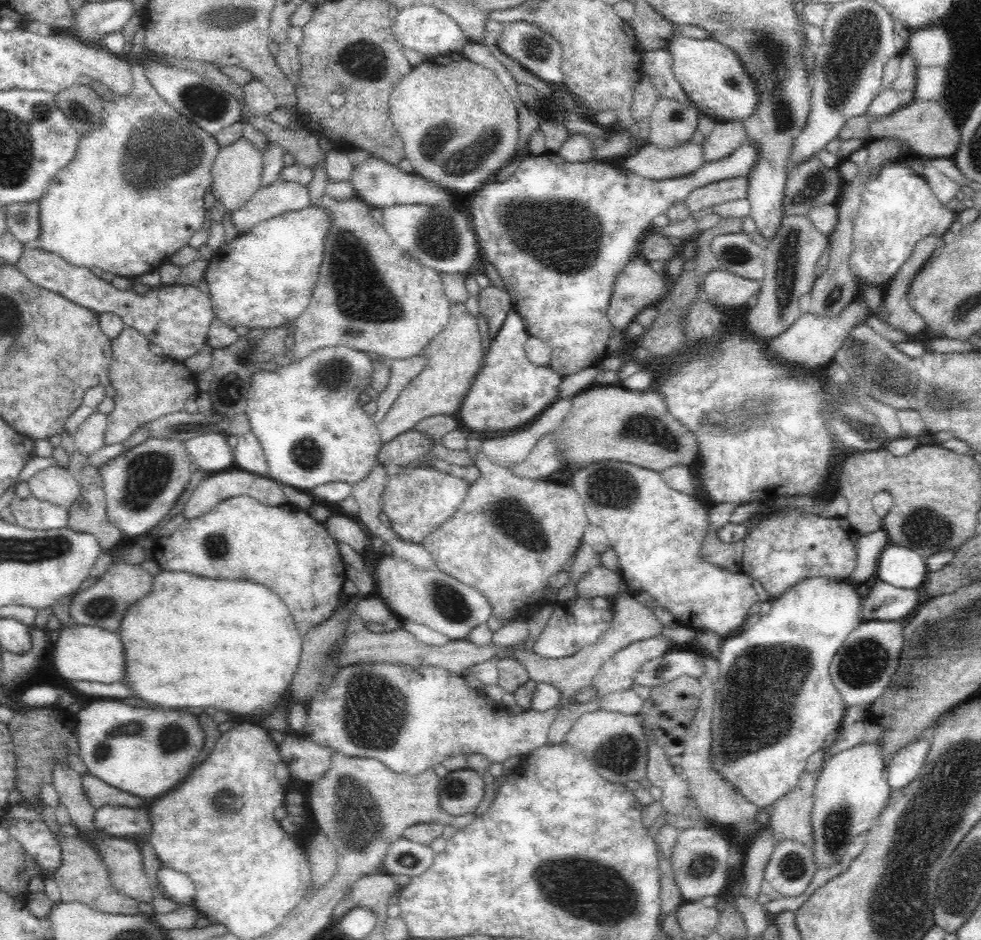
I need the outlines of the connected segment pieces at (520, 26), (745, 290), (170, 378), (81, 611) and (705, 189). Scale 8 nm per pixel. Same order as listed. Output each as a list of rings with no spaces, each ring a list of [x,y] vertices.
[[[512,22],[504,26],[502,36],[497,41],[502,53],[513,58],[524,69],[535,74],[540,80],[545,80],[550,86],[562,84],[562,49],[560,43],[550,34],[543,32],[528,22]]]
[[[720,268],[710,271],[701,280],[701,292],[720,306],[733,307],[746,305],[746,301],[761,291],[762,281],[754,281]]]
[[[97,313],[96,316],[103,334],[111,340],[112,360],[110,360],[110,366],[108,366],[108,378],[110,384],[116,389],[116,394],[113,397],[115,402],[114,410],[107,415],[108,427],[104,433],[105,445],[124,442],[126,438],[132,436],[132,433],[138,431],[138,428],[151,420],[184,409],[185,400],[188,397],[197,398],[200,391],[197,387],[196,376],[182,362],[168,359],[163,355],[155,355],[149,349],[148,339],[142,333],[138,333],[136,329],[124,326],[124,321],[118,315],[114,313]]]
[[[116,564],[102,578],[88,582],[77,590],[70,604],[70,617],[75,624],[100,627],[117,632],[124,612],[144,598],[152,588],[152,576],[140,564]]]
[[[747,176],[718,180],[718,182],[706,184],[706,186],[703,186],[702,188],[695,188],[685,198],[683,203],[693,214],[706,207],[722,204],[730,200],[747,198],[748,183],[749,180],[747,179]]]

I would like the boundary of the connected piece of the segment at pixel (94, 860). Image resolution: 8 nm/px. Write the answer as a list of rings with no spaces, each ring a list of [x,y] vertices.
[[[55,835],[60,843],[62,851],[62,862],[54,871],[52,877],[60,889],[60,898],[62,903],[80,902],[88,905],[93,910],[104,912],[106,914],[137,914],[139,912],[138,901],[122,895],[114,890],[110,883],[109,874],[106,872],[106,865],[100,857],[96,847],[92,847],[90,841],[78,835],[64,835],[60,837]]]

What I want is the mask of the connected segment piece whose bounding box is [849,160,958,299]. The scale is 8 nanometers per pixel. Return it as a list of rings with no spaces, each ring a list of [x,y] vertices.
[[[886,163],[878,174],[867,179],[865,191],[856,216],[853,218],[853,251],[850,254],[850,273],[856,281],[856,299],[862,299],[860,280],[886,292],[894,273],[910,256],[920,238],[941,238],[957,219],[956,210],[949,210],[938,198],[922,175],[915,174],[901,163]]]

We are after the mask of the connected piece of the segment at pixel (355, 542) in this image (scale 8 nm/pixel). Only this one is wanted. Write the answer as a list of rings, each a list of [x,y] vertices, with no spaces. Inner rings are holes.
[[[329,516],[325,520],[330,536],[349,544],[356,552],[365,554],[370,545],[367,530],[351,516]]]

